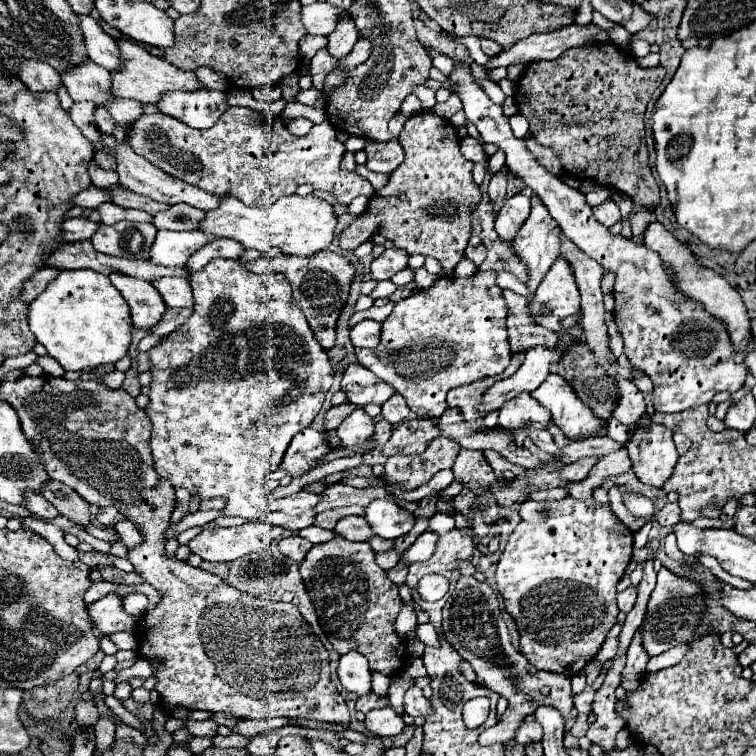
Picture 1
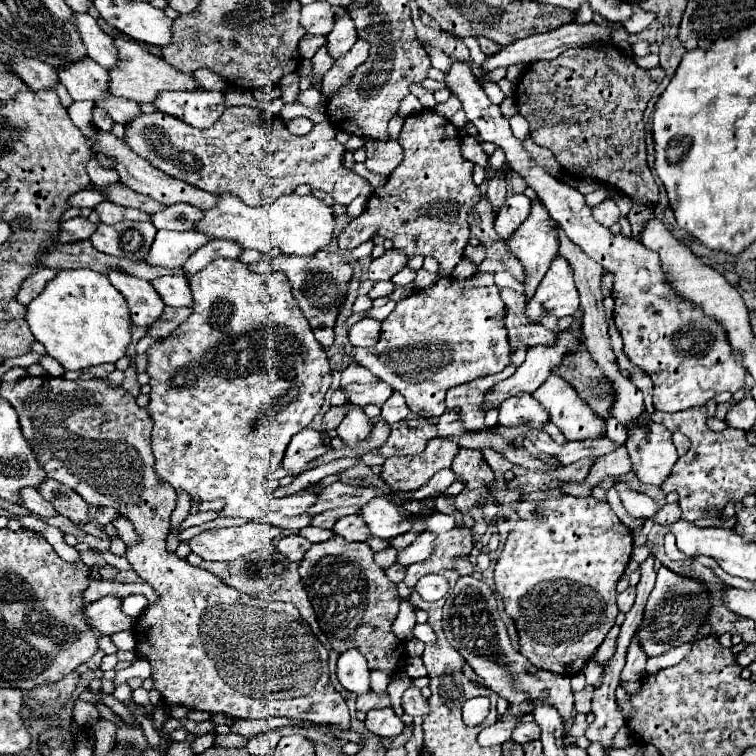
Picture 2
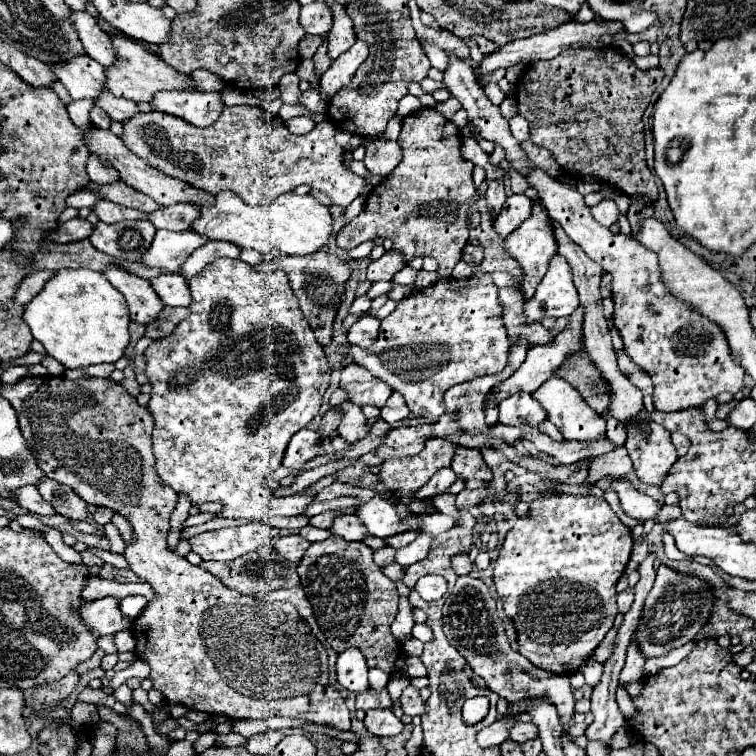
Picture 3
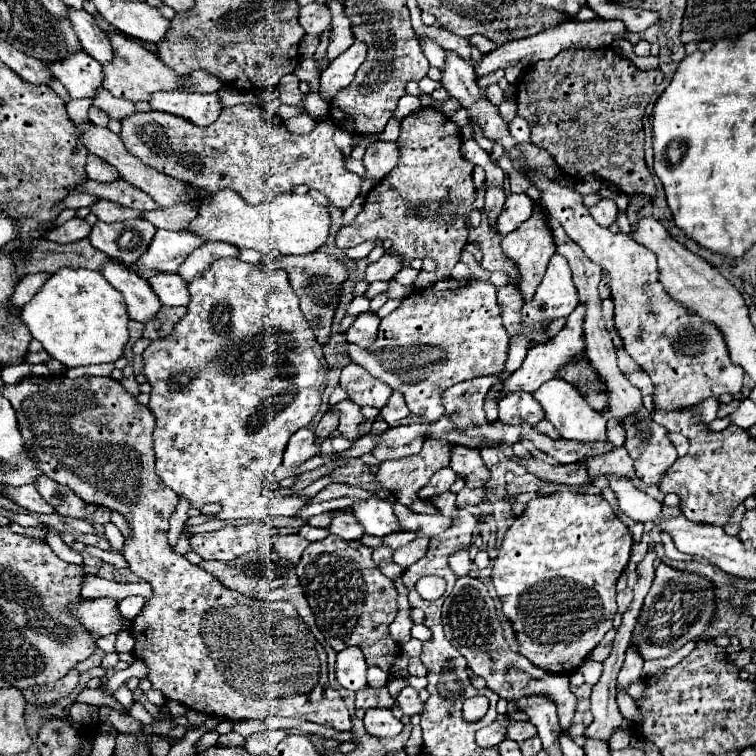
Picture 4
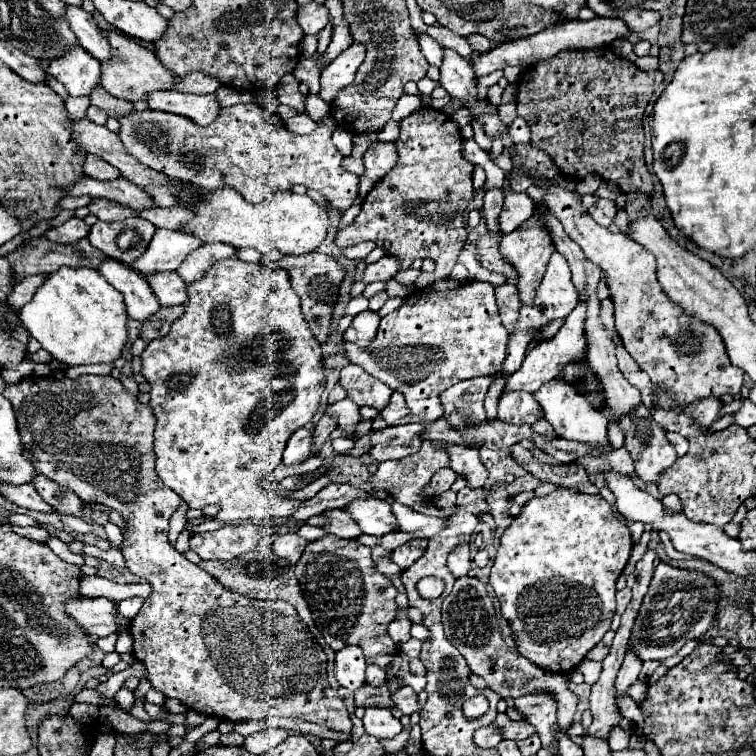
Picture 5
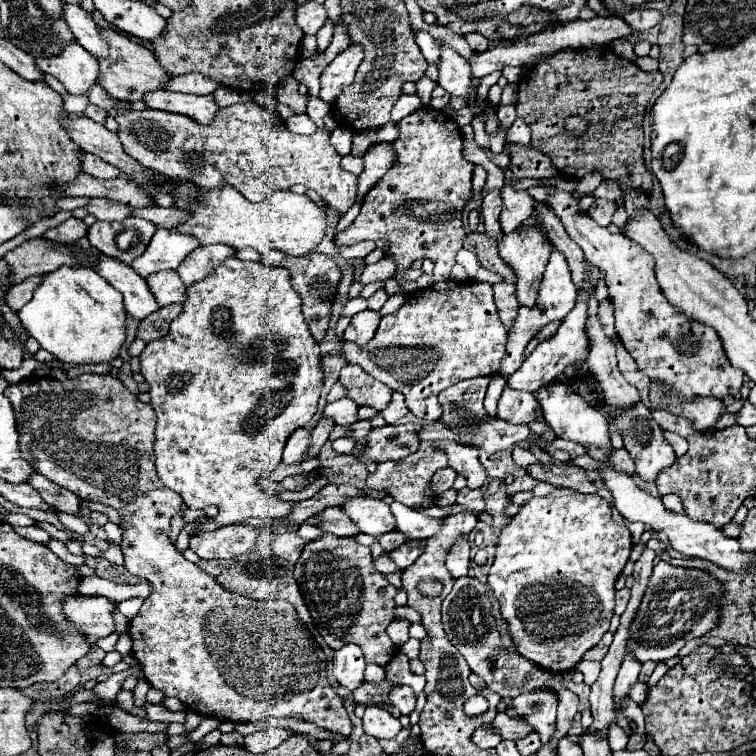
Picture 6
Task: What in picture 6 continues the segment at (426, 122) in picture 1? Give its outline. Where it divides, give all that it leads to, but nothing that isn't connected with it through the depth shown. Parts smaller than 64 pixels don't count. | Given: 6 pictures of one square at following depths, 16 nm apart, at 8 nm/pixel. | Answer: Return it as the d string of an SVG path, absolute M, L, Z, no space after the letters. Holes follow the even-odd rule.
M420 108L398 122L398 138L392 142L396 162L362 200L362 210L354 224L336 236L338 246L350 246L362 240L384 238L390 242L392 260L396 260L394 278L408 272L414 260L430 258L436 268L436 282L448 280L456 264L454 256L462 248L466 232L462 228L462 210L470 200L472 162L462 156L464 138L460 126L434 108Z

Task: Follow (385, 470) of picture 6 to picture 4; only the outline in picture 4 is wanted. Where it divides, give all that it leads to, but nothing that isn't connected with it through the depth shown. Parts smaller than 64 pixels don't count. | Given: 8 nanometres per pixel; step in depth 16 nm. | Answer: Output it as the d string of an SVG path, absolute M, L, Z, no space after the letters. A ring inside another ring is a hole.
M426 440L424 442L424 448L420 450L420 454L412 454L412 456L400 458L400 460L386 460L386 462L382 462L378 466L378 472L374 474L372 484L378 486L378 488L388 490L400 504L412 506L414 502L422 500L418 496L418 492L430 482L432 474L436 470L448 466L448 462L450 462L450 450L448 450L448 446L442 440Z

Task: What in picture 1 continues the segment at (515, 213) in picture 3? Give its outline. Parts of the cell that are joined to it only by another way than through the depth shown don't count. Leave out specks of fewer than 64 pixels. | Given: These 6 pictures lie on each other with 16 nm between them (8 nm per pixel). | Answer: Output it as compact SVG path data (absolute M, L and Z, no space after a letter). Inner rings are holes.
M524 194L506 198L504 206L496 216L498 236L504 240L512 240L512 236L520 230L520 224L524 224L528 214L530 214L530 198L526 198Z

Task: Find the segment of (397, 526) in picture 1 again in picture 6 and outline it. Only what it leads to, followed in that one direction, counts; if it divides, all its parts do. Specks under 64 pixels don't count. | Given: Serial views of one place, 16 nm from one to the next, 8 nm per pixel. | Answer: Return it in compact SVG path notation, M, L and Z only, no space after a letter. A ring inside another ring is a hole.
M356 496L348 500L348 504L342 504L340 510L348 514L348 518L360 528L364 534L380 536L384 532L394 530L394 518L390 514L390 506L384 504L378 498L364 498Z

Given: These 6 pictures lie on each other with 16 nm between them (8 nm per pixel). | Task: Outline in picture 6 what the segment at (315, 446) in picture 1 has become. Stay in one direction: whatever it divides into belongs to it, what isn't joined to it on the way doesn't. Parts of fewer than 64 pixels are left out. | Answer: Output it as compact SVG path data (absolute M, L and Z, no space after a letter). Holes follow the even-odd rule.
M298 428L296 432L292 432L292 436L288 436L288 444L284 446L284 458L282 460L286 464L298 464L309 451L309 442L308 430Z

